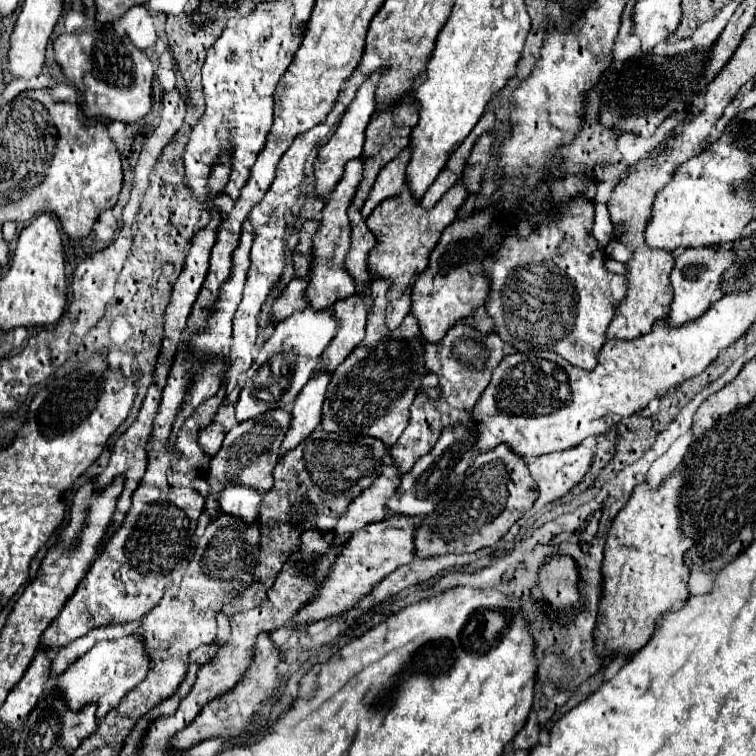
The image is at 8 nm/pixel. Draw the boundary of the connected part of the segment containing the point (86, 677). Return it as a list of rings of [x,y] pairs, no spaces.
[[[130,634],[114,640],[100,640],[96,642],[82,658],[78,658],[56,682],[58,690],[64,694],[70,710],[80,710],[82,706],[94,702],[100,710],[96,710],[96,718],[102,718],[110,712],[124,694],[128,694],[134,686],[146,678],[148,670],[152,668],[150,652],[142,642],[142,634]]]

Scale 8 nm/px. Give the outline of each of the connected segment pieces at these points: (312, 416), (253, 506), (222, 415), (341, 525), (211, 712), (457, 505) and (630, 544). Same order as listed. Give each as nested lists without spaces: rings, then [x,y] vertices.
[[[328,370],[314,374],[314,378],[306,384],[306,390],[298,394],[296,402],[290,408],[294,422],[290,426],[290,434],[286,434],[286,442],[282,442],[282,454],[298,446],[322,422],[322,404],[330,376],[332,374]]]
[[[228,484],[218,494],[218,506],[226,514],[238,514],[242,518],[256,518],[260,506],[260,494],[252,486]]]
[[[222,402],[222,406],[218,408],[218,412],[216,412],[216,416],[214,416],[214,424],[224,426],[226,432],[228,432],[232,426],[236,426],[238,420],[236,420],[236,416],[234,416],[234,404]]]
[[[386,466],[382,474],[374,480],[374,484],[368,490],[364,490],[358,498],[354,498],[346,514],[342,514],[336,524],[338,542],[344,544],[352,532],[362,530],[370,522],[378,522],[386,518],[388,514],[386,500],[398,490],[400,478],[402,474],[398,472],[396,466]]]
[[[262,632],[258,636],[258,650],[254,656],[254,662],[250,664],[250,670],[246,670],[246,678],[238,682],[238,686],[226,694],[226,698],[216,698],[210,702],[210,706],[204,706],[202,714],[194,720],[194,724],[186,726],[186,730],[180,730],[174,736],[174,750],[188,750],[194,744],[214,738],[214,736],[224,736],[224,738],[234,738],[234,736],[244,736],[248,728],[252,726],[252,718],[262,710],[264,702],[272,698],[280,686],[280,674],[278,674],[278,664],[282,662],[282,652],[270,638],[270,632]]]
[[[500,444],[488,452],[480,452],[464,478],[452,486],[436,512],[424,516],[426,522],[416,534],[416,554],[464,554],[484,546],[494,546],[510,526],[532,508],[538,498],[538,486],[530,476],[526,460],[510,446]]]
[[[682,474],[668,476],[660,486],[650,486],[642,482],[634,488],[626,506],[618,512],[612,522],[606,540],[606,562],[604,572],[604,596],[602,596],[602,622],[598,624],[598,650],[610,656],[616,652],[634,654],[640,650],[654,632],[654,622],[668,612],[676,602],[688,600],[688,578],[690,570],[684,564],[684,554],[692,546],[692,540],[682,534],[682,514],[680,514],[680,494],[684,488]]]

